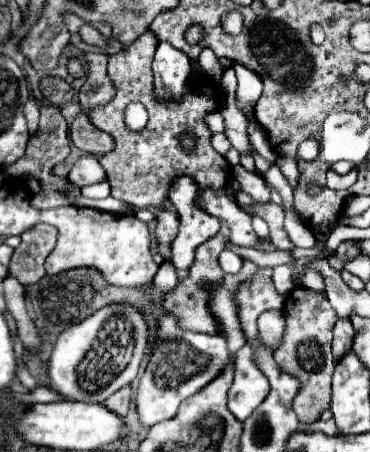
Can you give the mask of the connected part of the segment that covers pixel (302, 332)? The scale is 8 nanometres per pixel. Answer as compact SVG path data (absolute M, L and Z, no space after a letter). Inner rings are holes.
M294 287L286 295L284 315L286 315L286 331L284 331L282 345L274 353L274 361L284 373L294 375L300 381L300 389L292 401L292 409L300 423L312 423L318 421L320 415L330 407L330 391L332 391L330 381L334 373L334 359L330 367L328 335L332 337L332 327L338 315L328 303L328 299L324 299L320 293L306 287Z

